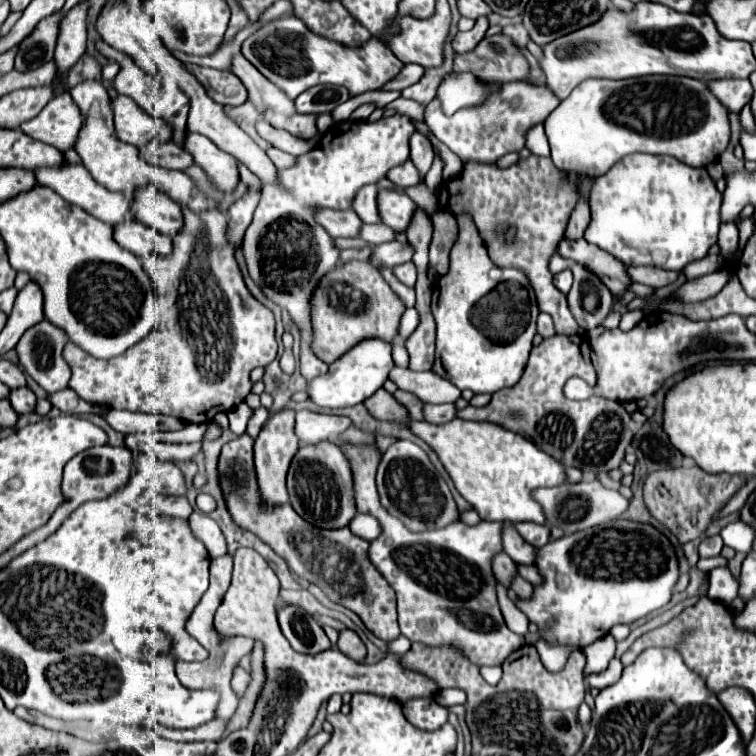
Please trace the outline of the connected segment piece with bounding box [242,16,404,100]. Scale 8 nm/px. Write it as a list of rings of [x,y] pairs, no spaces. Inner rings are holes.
[[[286,16],[264,24],[252,38],[248,38],[242,46],[242,54],[270,80],[274,82],[290,100],[295,100],[308,88],[323,84],[346,86],[350,96],[364,94],[368,90],[378,90],[404,66],[382,42],[376,38],[368,40],[368,46],[360,46],[360,50],[348,50],[338,46],[336,42],[328,42],[312,34],[300,20]]]

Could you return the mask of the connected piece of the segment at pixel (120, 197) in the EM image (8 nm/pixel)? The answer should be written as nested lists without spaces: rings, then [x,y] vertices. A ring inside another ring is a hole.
[[[62,164],[58,168],[44,168],[36,172],[36,180],[46,186],[52,188],[56,194],[60,194],[66,202],[80,206],[82,210],[86,210],[88,214],[92,214],[94,218],[110,224],[110,226],[118,226],[122,222],[130,222],[134,220],[132,214],[132,196],[128,194],[118,194],[118,192],[110,192],[104,186],[100,186],[92,174],[88,170],[84,170],[84,166],[74,166],[74,164]]]

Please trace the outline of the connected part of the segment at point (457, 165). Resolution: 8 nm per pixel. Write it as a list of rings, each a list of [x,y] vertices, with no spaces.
[[[431,132],[428,134],[428,139],[438,153],[444,163],[442,179],[443,181],[451,180],[461,171],[462,162],[456,154],[454,154],[446,145],[441,143]]]

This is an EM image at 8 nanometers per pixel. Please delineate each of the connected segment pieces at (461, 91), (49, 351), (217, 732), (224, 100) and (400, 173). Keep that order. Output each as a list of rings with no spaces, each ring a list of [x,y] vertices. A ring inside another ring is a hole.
[[[448,74],[442,80],[436,96],[444,104],[444,114],[450,116],[464,106],[474,106],[476,102],[480,102],[480,98],[486,98],[496,88],[498,84],[482,86],[482,82],[476,82],[476,78],[472,78],[472,74],[464,74],[464,76]]]
[[[44,320],[44,322],[38,322],[32,328],[28,328],[24,332],[24,336],[20,338],[20,342],[16,344],[16,354],[18,354],[22,368],[50,394],[64,390],[70,380],[70,366],[62,358],[62,348],[66,342],[68,342],[68,336],[64,334],[64,330],[60,330],[58,326],[52,326],[50,322]]]
[[[212,720],[206,722],[204,726],[198,726],[196,730],[172,730],[172,728],[160,728],[160,736],[166,740],[174,740],[174,742],[204,742],[204,740],[212,740],[218,742],[224,736],[228,720]]]
[[[186,66],[200,78],[200,84],[208,90],[208,96],[212,96],[222,106],[242,106],[248,102],[248,94],[244,84],[230,72],[230,70],[208,70],[202,66]]]
[[[410,160],[404,162],[402,166],[392,168],[392,170],[388,172],[388,178],[390,178],[396,186],[400,186],[400,188],[404,188],[404,186],[414,186],[414,184],[420,184],[420,182],[422,182],[422,174],[416,170],[416,166],[414,166]]]

